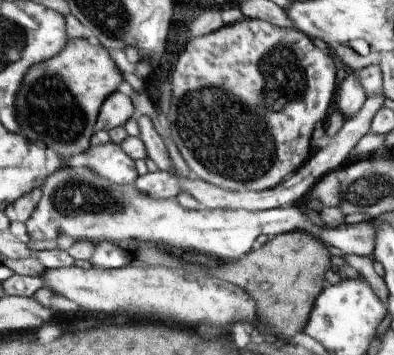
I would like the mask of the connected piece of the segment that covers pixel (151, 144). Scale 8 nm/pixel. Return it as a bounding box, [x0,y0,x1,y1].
[137,114,175,171]

